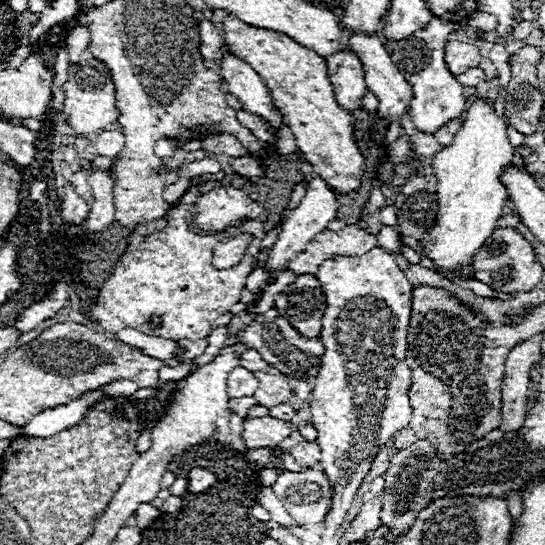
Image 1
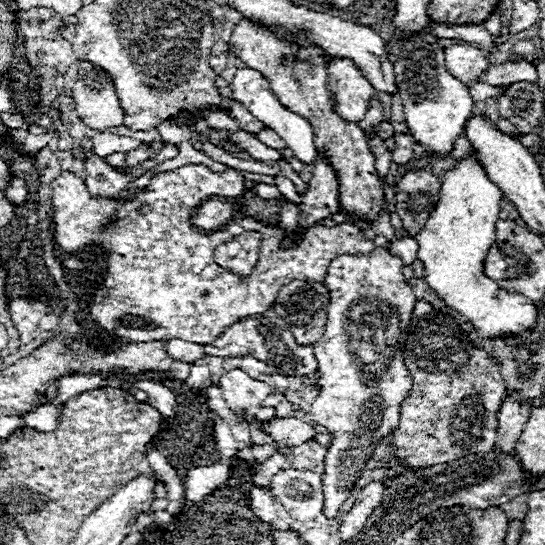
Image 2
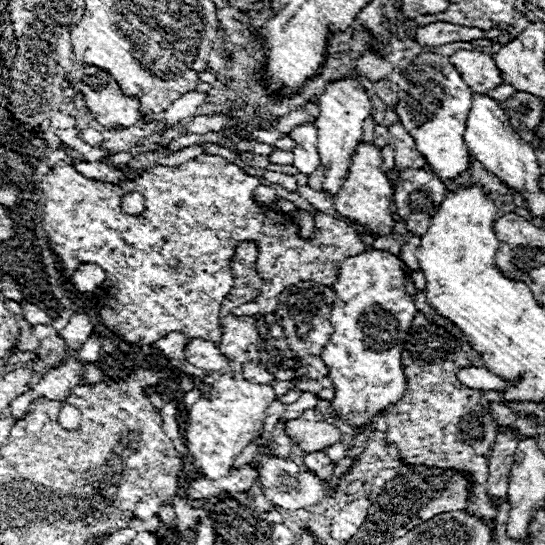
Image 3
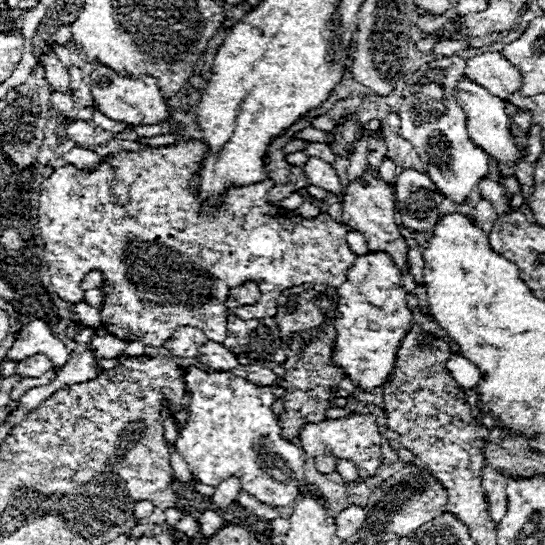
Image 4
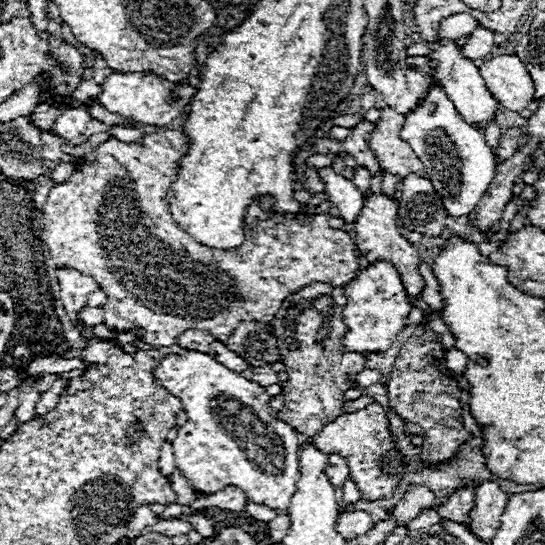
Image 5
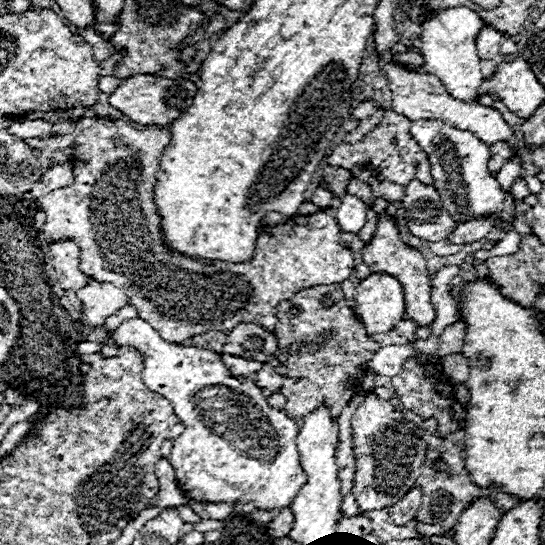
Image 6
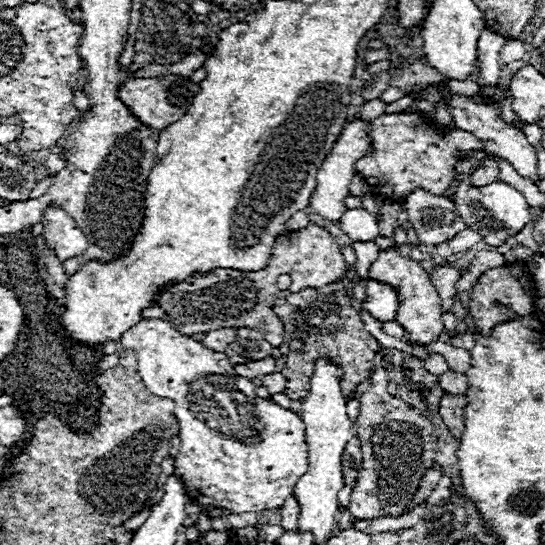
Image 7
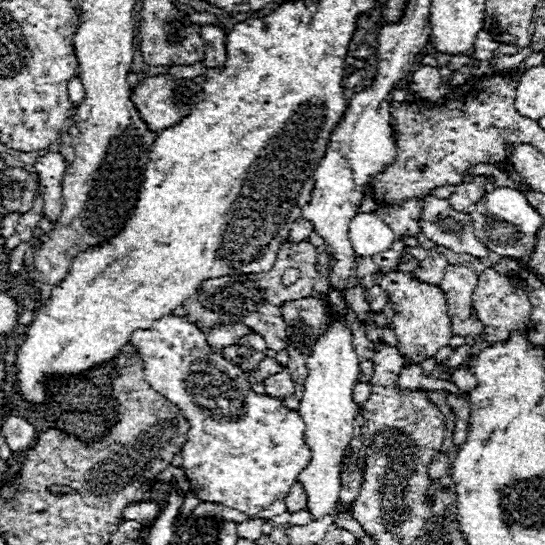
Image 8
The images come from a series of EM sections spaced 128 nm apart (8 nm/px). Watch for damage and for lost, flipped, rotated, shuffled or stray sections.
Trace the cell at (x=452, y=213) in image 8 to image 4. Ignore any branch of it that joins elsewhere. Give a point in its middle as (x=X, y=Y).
(x=418, y=198)

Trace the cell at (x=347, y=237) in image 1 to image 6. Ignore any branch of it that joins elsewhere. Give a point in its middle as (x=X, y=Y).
(x=109, y=211)

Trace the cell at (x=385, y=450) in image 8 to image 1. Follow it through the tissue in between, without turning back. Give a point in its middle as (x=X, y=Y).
(x=269, y=432)

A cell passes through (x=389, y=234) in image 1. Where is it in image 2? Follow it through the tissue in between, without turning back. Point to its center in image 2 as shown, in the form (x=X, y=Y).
(x=406, y=249)

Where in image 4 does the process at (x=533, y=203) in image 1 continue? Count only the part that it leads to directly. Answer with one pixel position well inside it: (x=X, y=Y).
(x=487, y=124)

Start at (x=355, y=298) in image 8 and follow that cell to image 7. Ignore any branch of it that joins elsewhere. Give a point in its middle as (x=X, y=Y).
(x=367, y=253)

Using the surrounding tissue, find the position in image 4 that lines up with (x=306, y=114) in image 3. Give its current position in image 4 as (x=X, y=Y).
(x=306, y=114)

